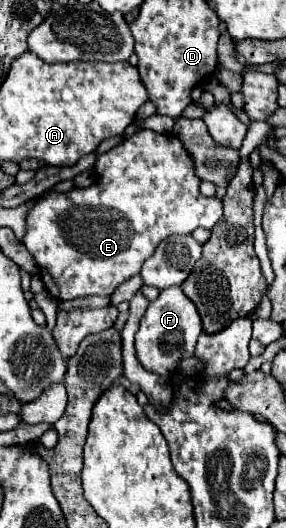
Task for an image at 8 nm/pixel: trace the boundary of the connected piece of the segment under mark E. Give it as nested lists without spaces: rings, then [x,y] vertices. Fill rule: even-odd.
[[[141,130],[133,138],[125,138],[119,146],[99,156],[95,172],[97,180],[89,188],[73,188],[69,192],[49,190],[39,196],[25,220],[23,244],[39,264],[47,292],[59,300],[111,296],[125,278],[139,274],[143,262],[153,254],[161,240],[171,234],[191,234],[195,228],[211,230],[223,216],[221,200],[201,194],[201,180],[195,176],[193,160],[175,134]]]

